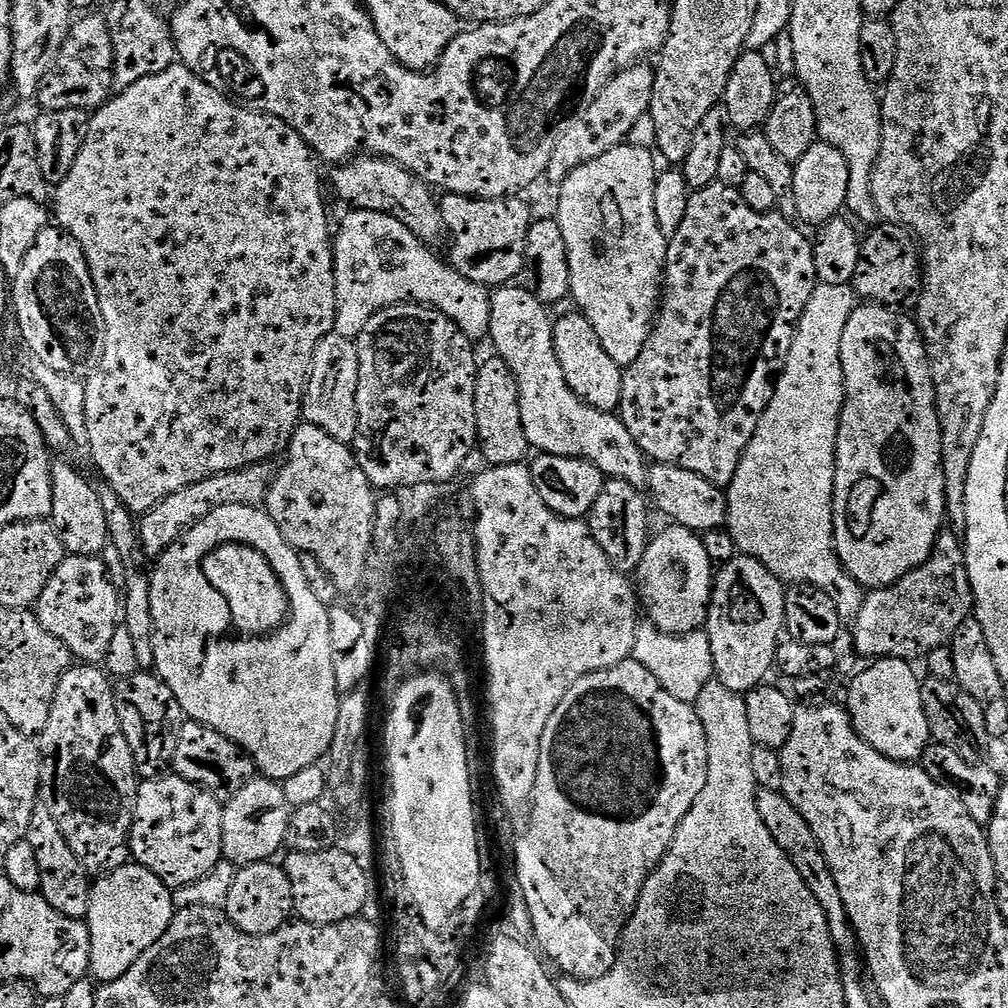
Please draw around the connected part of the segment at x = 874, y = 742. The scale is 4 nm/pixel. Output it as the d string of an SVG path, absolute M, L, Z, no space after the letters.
M880 658L869 664L872 665L865 672L858 673L848 688L846 711L852 718L852 725L856 727L856 733L870 746L874 746L874 750L878 750L878 754L882 754L886 758L903 764L919 761L932 740L932 731L926 722L926 710L922 706L921 677L916 677L916 672L912 669L915 667L906 660Z

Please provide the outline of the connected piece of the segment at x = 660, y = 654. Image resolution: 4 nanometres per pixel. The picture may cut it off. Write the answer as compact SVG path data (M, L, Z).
M641 623L636 629L631 659L637 660L678 702L695 705L702 686L714 679L714 658L710 654L710 638L707 631L691 632L685 636L671 636L658 630L653 624Z

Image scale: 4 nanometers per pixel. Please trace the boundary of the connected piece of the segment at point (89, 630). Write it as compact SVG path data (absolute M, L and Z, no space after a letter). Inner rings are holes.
M65 555L58 570L54 570L50 582L46 582L46 590L42 590L34 605L40 625L50 634L54 634L58 642L68 647L77 661L93 666L103 665L110 650L110 642L122 624L122 592L117 581L116 584L112 581L112 576L102 561L100 556Z

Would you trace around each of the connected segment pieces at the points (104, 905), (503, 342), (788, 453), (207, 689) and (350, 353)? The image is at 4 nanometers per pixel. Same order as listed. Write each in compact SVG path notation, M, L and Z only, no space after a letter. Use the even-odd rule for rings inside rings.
M135 862L101 875L93 883L86 917L90 932L89 966L91 975L100 984L122 978L140 955L166 934L174 915L172 894L173 889L166 887L162 878Z
M505 286L495 289L491 293L492 309L490 310L490 326L488 336L496 347L495 355L510 366L510 370L516 379L518 394L520 395L520 409L522 410L522 430L526 430L526 438L529 445L537 453L546 456L569 456L579 460L588 460L594 466L600 468L600 473L605 478L613 480L625 480L643 489L648 483L649 465L643 450L630 438L630 430L626 430L623 420L616 412L603 412L589 404L583 404L570 390L566 382L566 374L562 374L562 366L558 366L558 354L554 350L554 334L552 326L553 317L548 317L549 309L536 296L531 287L516 288L517 286Z
M817 283L810 302L796 325L796 337L784 363L782 375L776 381L776 393L768 409L758 422L754 438L740 457L740 465L732 483L727 485L728 523L726 531L732 536L737 549L752 556L766 570L789 585L812 584L822 594L830 594L838 606L841 621L854 622L862 610L866 592L860 583L840 564L836 556L836 539L832 525L832 495L836 473L836 435L840 425L840 412L844 409L844 375L840 351L842 330L850 322L850 314L858 306L858 297L851 284L830 286Z
M222 506L218 510L214 510L210 514L206 514L206 518L202 518L192 528L184 533L182 539L172 544L166 551L158 557L156 569L151 569L150 579L150 614L154 618L154 658L156 659L155 675L166 682L166 686L170 686L170 690L174 690L174 698L178 698L178 706L184 711L185 717L189 721L205 724L210 730L214 730L218 734L222 734L226 738L230 738L230 742L237 744L243 752L247 752L252 757L253 764L267 779L282 782L286 778L290 778L292 774L298 774L300 770L306 770L311 764L320 764L328 755L328 749L334 740L334 730L338 721L339 706L342 699L342 693L336 689L334 682L334 654L330 646L330 614L329 607L323 605L318 600L317 595L310 588L310 582L307 581L306 575L302 570L302 563L299 561L300 553L288 543L288 540L282 534L282 530L269 518L267 511L263 507L251 508L250 506ZM230 540L230 544L234 546L242 546L242 542L252 542L256 544L266 556L270 566L276 566L278 572L282 572L284 576L284 586L288 588L290 596L292 596L292 604L294 604L294 618L290 622L290 626L280 632L278 636L274 636L272 640L266 642L258 642L258 644L228 644L228 642L216 642L216 636L224 632L226 622L228 622L228 610L226 604L222 602L222 598L218 598L218 586L210 580L208 572L202 568L200 558L216 544Z
M335 334L318 342L308 378L308 393L304 395L303 419L326 430L335 440L351 445L356 431L356 395L358 394L358 350L355 340Z

